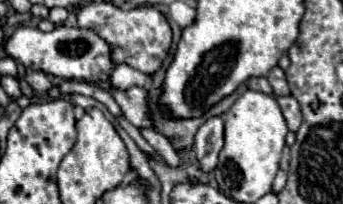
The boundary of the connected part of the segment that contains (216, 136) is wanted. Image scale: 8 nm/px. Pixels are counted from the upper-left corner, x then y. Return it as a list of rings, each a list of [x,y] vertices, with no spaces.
[[[214,115],[198,129],[194,139],[194,153],[204,171],[214,171],[222,145],[224,145],[224,119],[222,115]]]

